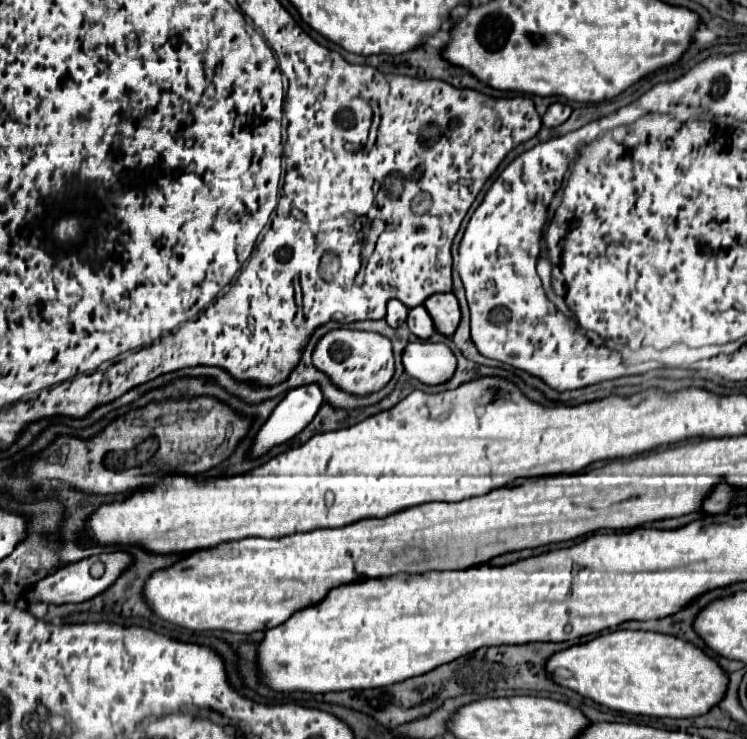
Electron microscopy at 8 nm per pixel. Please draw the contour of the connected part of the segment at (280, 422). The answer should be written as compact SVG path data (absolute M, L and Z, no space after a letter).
M307 384L293 388L273 410L269 420L259 430L251 456L261 456L277 444L297 436L317 414L323 404L323 392L319 384Z

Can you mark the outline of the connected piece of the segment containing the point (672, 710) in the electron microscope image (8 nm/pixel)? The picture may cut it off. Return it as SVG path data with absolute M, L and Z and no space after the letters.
M617 630L601 634L589 642L559 650L549 656L545 672L555 684L569 688L601 706L627 714L655 716L655 718L701 716L723 698L727 688L727 674L719 668L719 664L713 658L705 656L699 648L675 636L643 632L643 630Z

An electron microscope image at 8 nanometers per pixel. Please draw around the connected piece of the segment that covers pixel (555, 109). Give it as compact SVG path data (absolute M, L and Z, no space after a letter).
M551 104L549 110L547 110L545 116L543 116L543 126L547 126L547 128L559 126L559 124L563 124L569 116L571 116L571 106L565 106L565 104Z

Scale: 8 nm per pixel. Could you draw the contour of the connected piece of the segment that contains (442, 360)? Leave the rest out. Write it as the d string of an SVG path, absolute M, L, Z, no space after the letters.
M409 342L403 350L403 366L411 378L423 384L441 384L453 376L457 360L445 344Z

